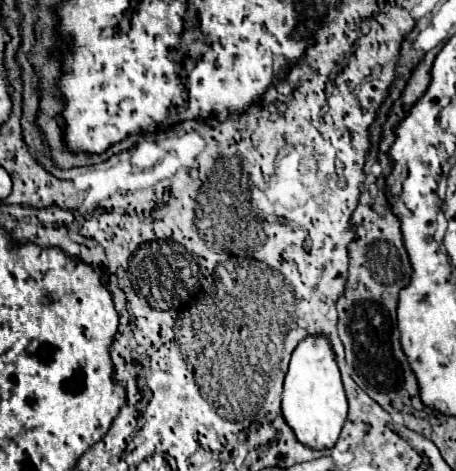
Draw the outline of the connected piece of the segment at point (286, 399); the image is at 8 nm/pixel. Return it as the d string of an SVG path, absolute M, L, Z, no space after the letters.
M324 336L304 338L292 354L290 368L284 380L284 394L282 394L284 422L292 428L300 444L312 450L326 450L336 444L342 426L346 422L346 414L348 414L348 402L330 342Z

